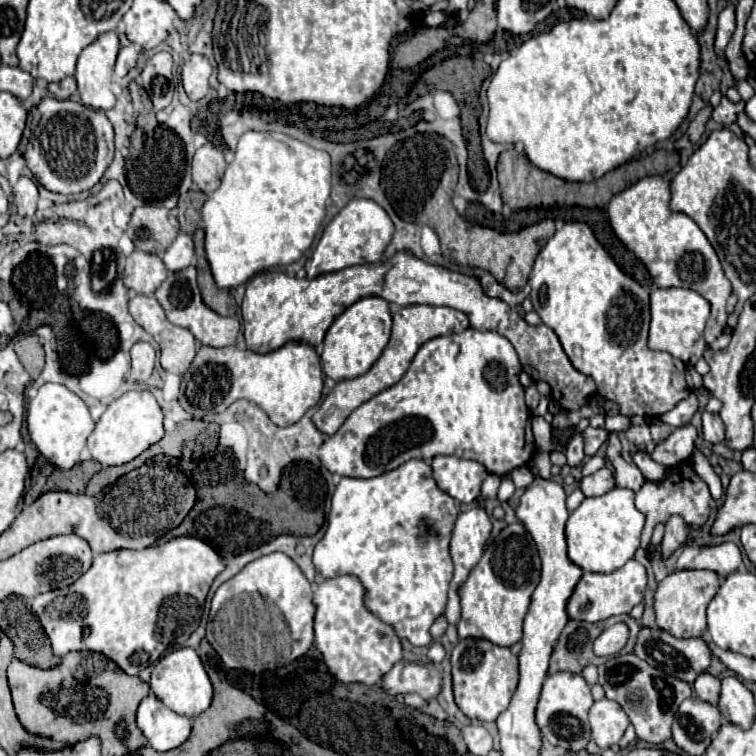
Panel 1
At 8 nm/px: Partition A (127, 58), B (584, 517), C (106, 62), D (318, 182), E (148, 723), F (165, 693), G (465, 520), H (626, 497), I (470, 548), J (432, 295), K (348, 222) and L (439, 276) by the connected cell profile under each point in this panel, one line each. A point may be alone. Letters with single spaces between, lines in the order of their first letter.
A
B H
C
D
E
F
G I
J L
K

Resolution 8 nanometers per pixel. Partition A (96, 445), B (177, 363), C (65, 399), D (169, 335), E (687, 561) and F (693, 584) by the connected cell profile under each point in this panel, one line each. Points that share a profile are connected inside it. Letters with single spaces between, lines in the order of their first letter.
A
B D
C
E
F

